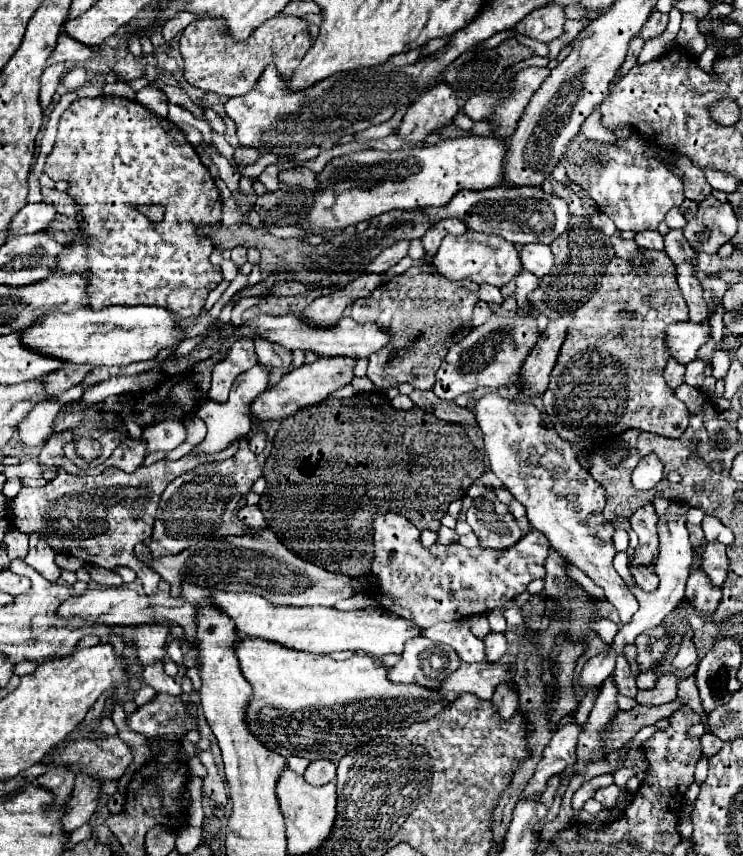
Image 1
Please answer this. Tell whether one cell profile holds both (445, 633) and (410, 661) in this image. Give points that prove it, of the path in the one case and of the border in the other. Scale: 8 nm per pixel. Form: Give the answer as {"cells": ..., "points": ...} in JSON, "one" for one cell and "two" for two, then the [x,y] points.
{"cells":"two","points":[[422,635],[435,642],[454,648],[459,653],[462,662]]}

